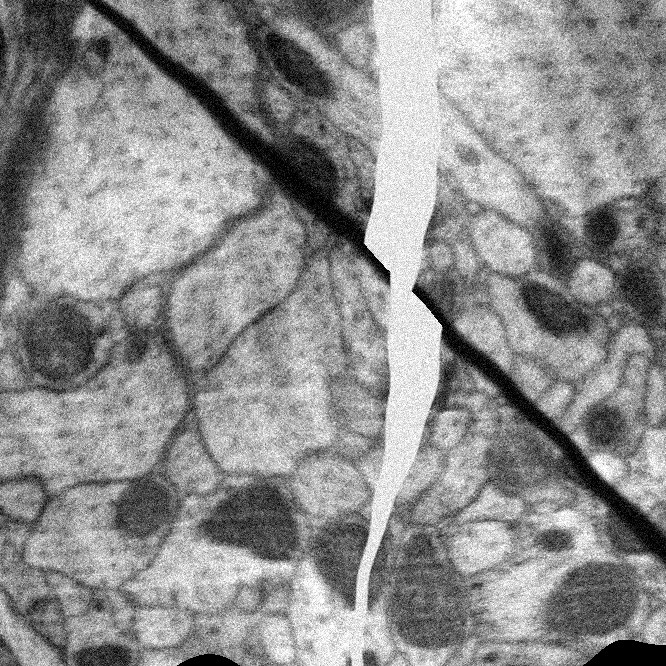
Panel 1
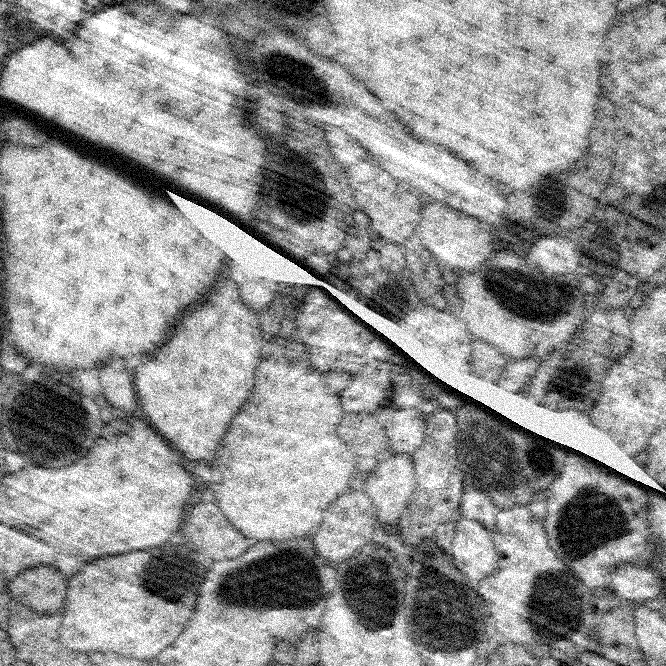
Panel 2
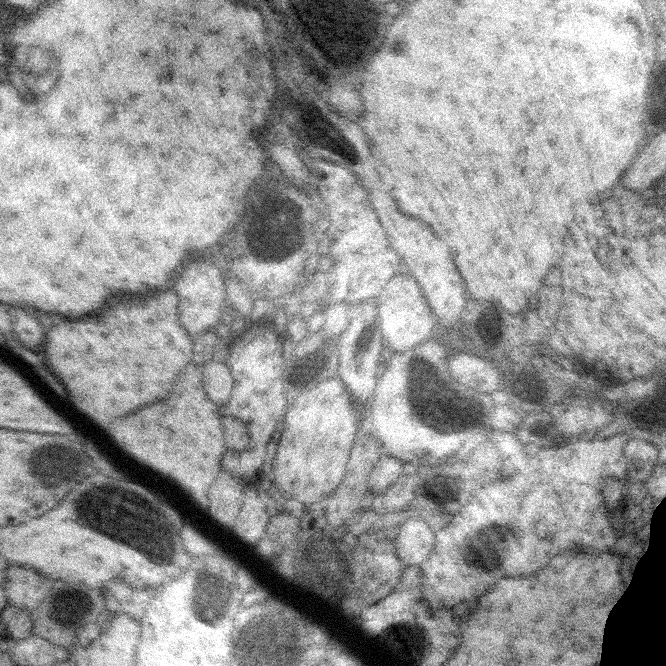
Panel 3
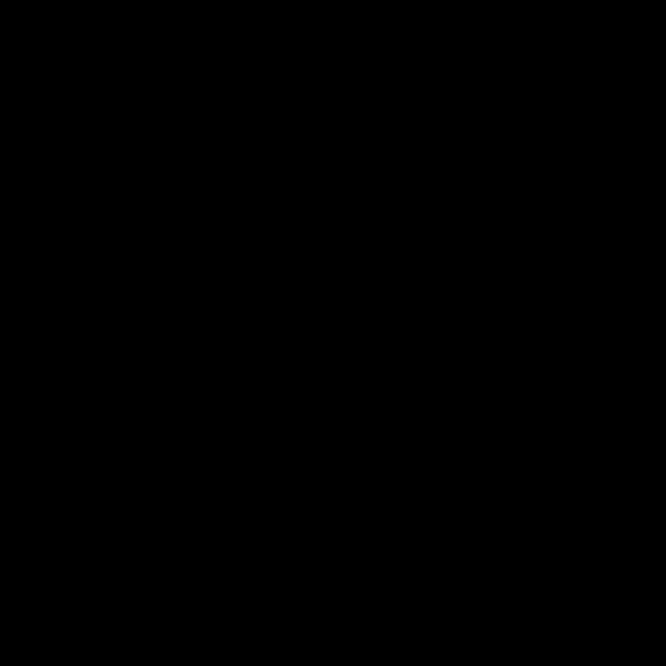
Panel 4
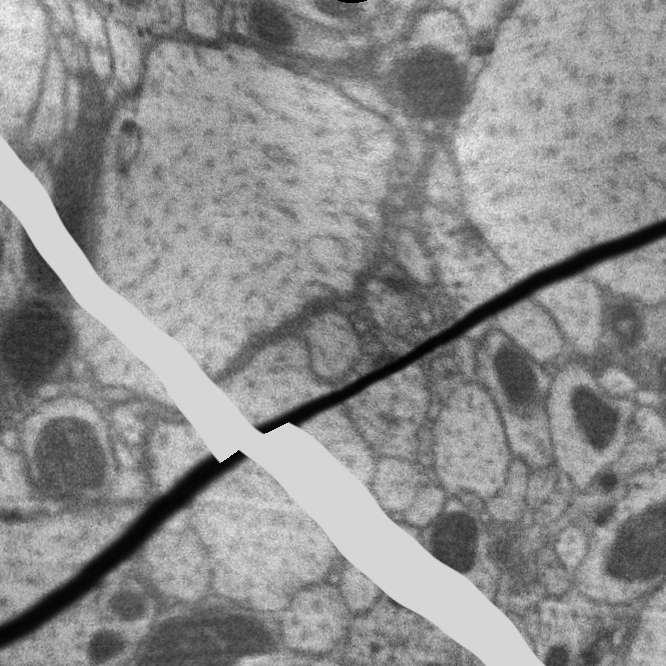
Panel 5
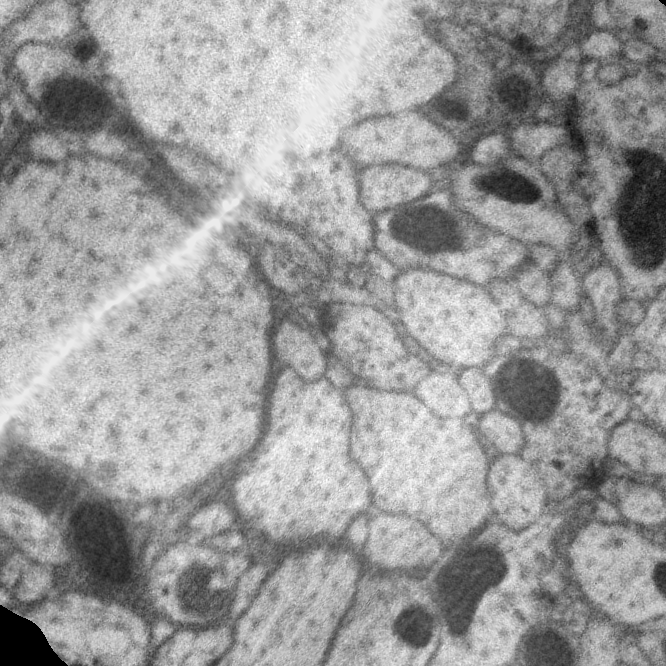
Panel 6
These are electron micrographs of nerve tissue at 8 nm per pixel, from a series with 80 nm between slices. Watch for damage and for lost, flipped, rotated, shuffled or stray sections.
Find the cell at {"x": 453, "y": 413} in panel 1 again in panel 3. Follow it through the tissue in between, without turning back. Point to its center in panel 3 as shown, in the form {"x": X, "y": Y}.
{"x": 252, "y": 520}

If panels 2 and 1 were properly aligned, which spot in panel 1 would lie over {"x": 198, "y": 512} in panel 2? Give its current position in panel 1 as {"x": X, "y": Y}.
{"x": 176, "y": 442}

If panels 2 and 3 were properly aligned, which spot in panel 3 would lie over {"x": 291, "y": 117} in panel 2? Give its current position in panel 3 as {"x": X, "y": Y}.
{"x": 291, "y": 146}

